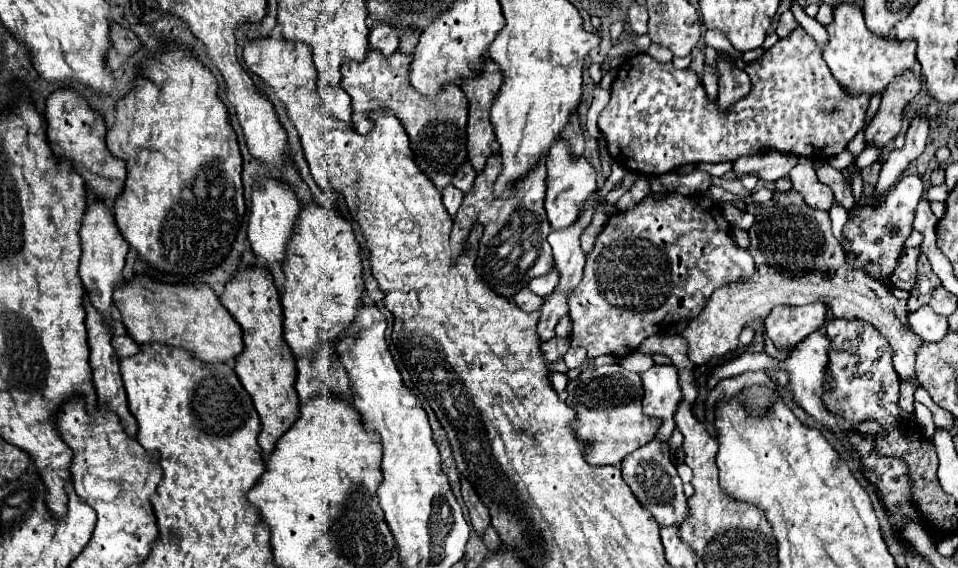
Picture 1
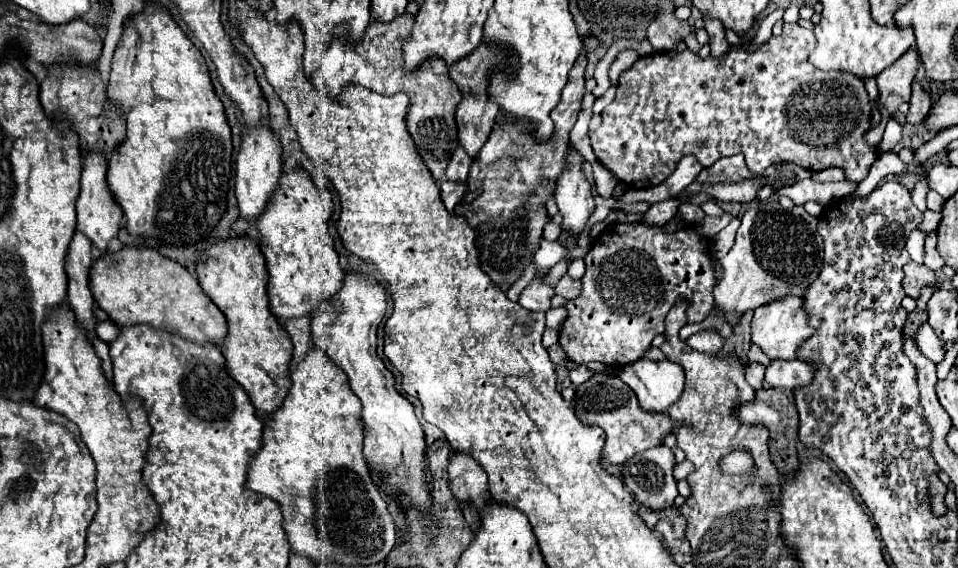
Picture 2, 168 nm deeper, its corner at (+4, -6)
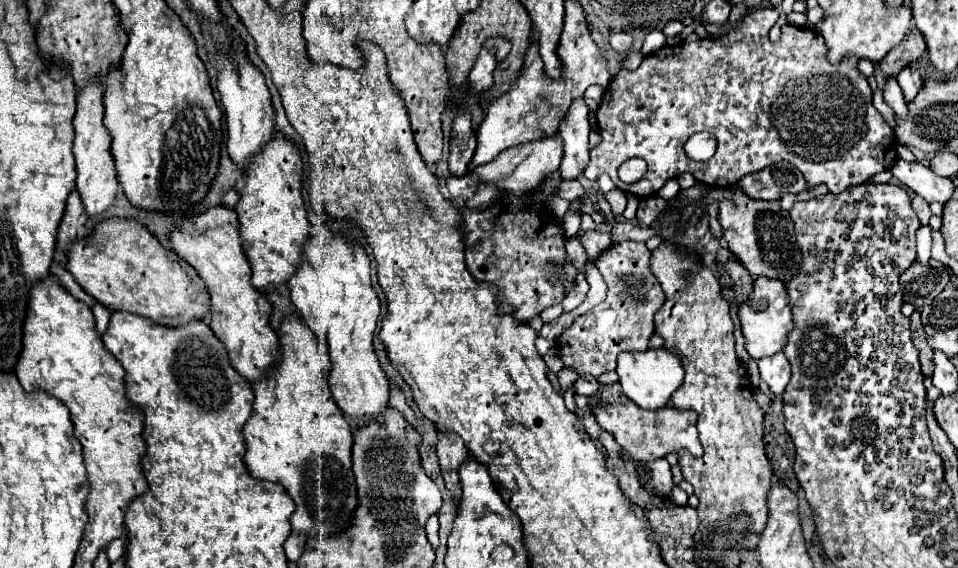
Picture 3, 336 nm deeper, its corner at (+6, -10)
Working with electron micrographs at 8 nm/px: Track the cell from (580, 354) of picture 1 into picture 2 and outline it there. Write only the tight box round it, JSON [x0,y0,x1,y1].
[569,365,595,385]

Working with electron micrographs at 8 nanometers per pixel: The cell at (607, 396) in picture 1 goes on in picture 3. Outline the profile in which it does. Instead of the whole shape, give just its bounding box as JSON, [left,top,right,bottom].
[589,383,703,461]

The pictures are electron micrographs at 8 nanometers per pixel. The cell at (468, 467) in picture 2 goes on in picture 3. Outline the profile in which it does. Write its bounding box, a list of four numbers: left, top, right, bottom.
[437,433,469,471]

